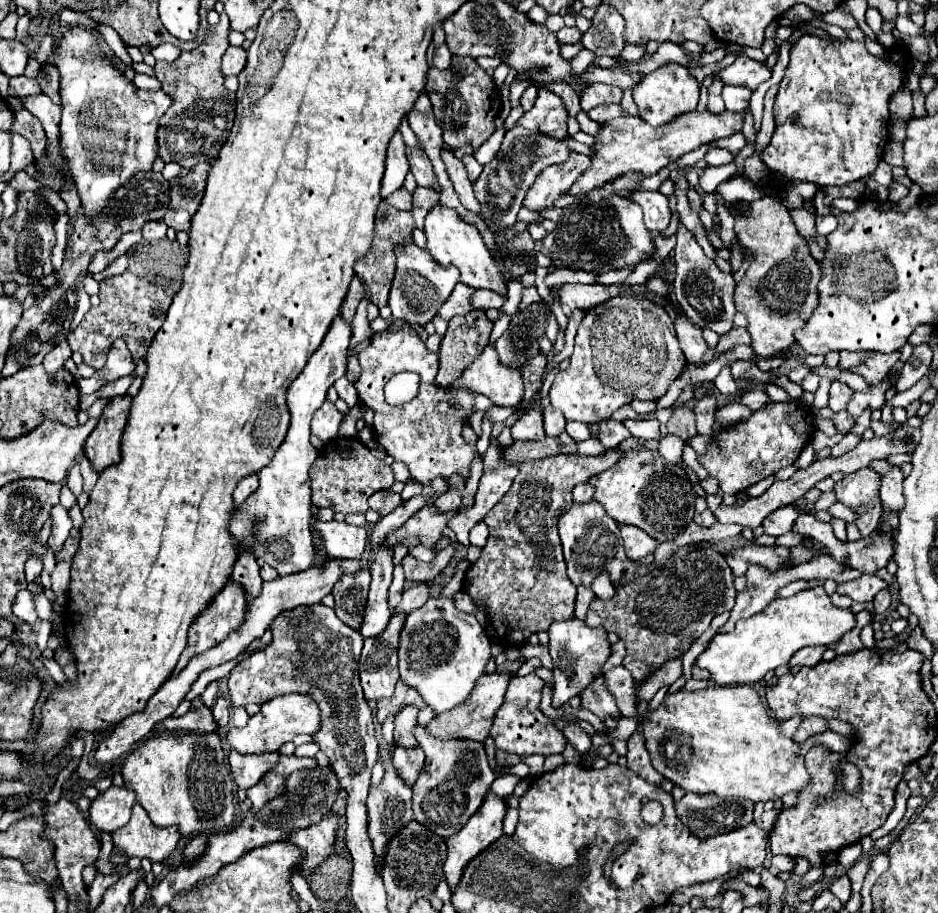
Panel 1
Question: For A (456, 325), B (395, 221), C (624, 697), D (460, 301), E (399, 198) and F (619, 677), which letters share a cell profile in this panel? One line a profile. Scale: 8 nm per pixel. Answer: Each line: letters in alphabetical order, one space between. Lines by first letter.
A
B
C F
D
E

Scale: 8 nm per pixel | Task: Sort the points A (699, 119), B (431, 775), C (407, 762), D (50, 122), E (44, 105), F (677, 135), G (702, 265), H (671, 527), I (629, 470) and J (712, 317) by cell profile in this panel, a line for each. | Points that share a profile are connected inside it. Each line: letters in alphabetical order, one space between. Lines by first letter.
A F
B
C
D E
G J
H I

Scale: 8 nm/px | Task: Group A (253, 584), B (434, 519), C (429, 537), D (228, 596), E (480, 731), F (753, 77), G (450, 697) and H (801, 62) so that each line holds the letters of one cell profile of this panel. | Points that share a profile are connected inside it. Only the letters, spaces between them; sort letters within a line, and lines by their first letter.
A
B C
D
E
F
G
H

